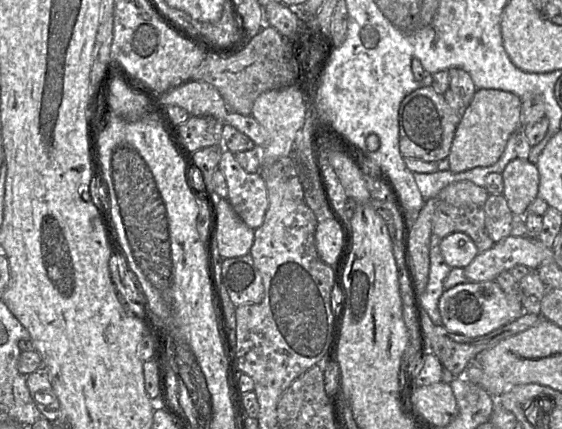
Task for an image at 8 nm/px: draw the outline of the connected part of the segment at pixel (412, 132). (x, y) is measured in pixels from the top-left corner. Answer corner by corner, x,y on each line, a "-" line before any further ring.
431,86
413,91
402,100
399,107
399,149
402,156
426,162
448,158
461,118
444,96
436,93

